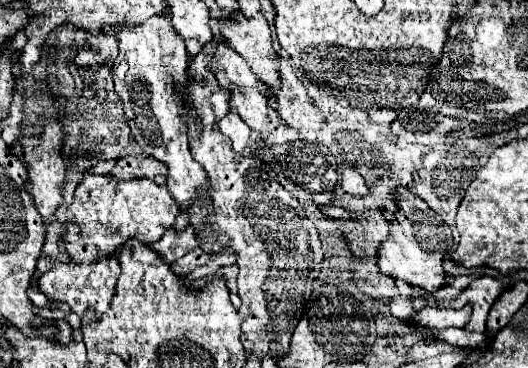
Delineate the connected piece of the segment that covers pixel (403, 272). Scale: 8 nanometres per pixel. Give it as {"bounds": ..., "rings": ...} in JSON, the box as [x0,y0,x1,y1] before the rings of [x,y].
{"bounds":[377,188,447,294],"rings":[[[397,188],[397,190],[393,190],[393,194],[395,196],[399,194],[397,212],[395,212],[395,218],[389,222],[389,236],[387,236],[387,240],[377,248],[377,266],[379,266],[379,270],[385,276],[401,278],[407,284],[417,286],[417,288],[433,294],[445,282],[445,278],[439,272],[439,252],[433,252],[433,232],[439,230],[435,226],[447,226],[447,224],[431,208],[427,208],[427,216],[421,218],[425,222],[411,222],[409,218],[405,218],[401,222],[401,210],[409,210],[407,208],[409,202],[405,202],[405,200],[401,202],[401,194],[413,194],[413,192],[409,188]]]}

